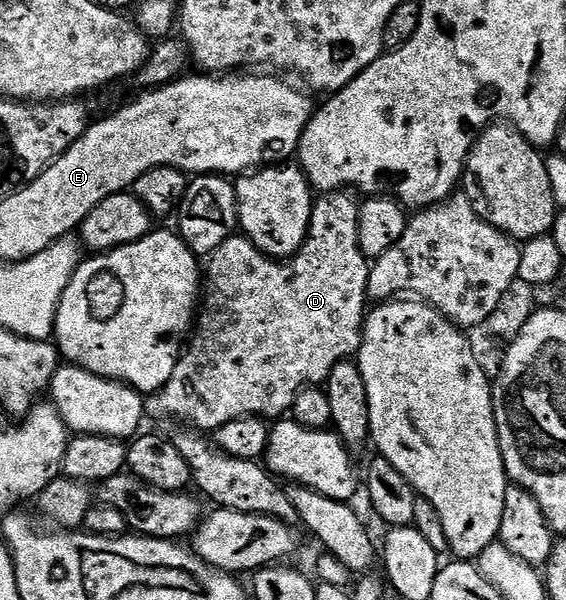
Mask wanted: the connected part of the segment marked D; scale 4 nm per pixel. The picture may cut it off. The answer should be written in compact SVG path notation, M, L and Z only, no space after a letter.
M346 190L320 194L314 200L311 208L311 229L307 233L307 239L303 242L301 250L291 256L289 261L272 259L261 249L257 249L257 245L253 245L253 241L249 241L242 233L232 235L216 251L211 252L209 256L211 264L208 267L206 264L205 267L205 290L201 295L201 310L198 312L193 334L190 336L185 350L180 354L178 365L173 369L173 377L169 377L167 384L154 396L157 414L168 415L171 419L179 419L175 421L183 425L190 425L204 433L214 433L219 430L221 425L229 425L229 421L237 421L250 415L275 421L286 416L294 408L297 397L302 393L304 387L326 384L328 377L331 376L333 369L339 362L345 362L358 356L359 347L363 344L365 312L369 307L367 286L369 285L371 263L359 244L359 208L361 203L358 198L355 200L354 197L356 198L354 194L348 193Z

